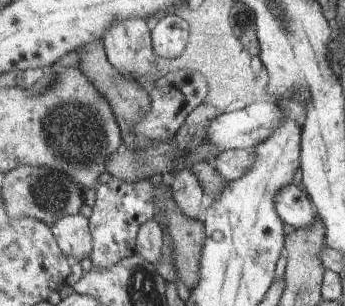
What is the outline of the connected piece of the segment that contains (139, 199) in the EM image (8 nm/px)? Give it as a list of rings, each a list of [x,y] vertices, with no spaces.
[[[114,177],[96,187],[96,202],[93,214],[89,217],[94,241],[91,253],[93,266],[98,266],[102,271],[115,266],[121,259],[136,255],[140,228],[156,219],[158,213],[155,187],[151,179],[132,183]]]

